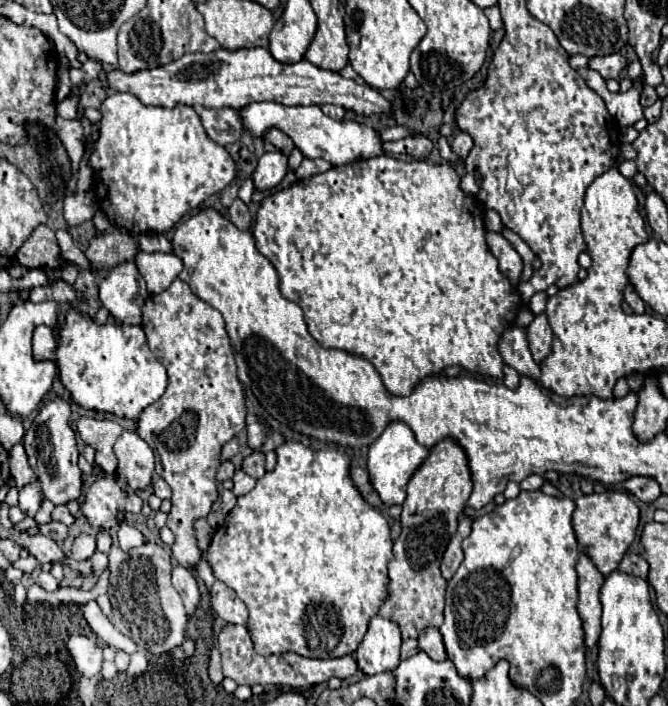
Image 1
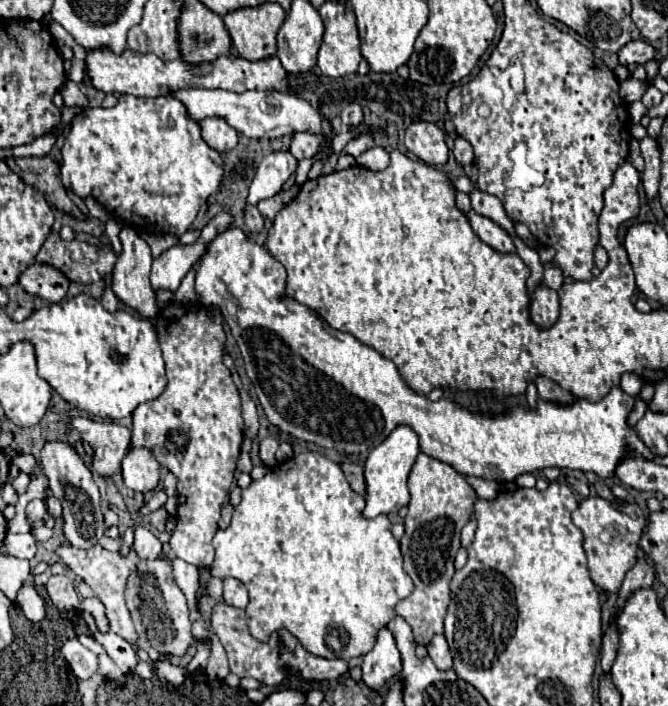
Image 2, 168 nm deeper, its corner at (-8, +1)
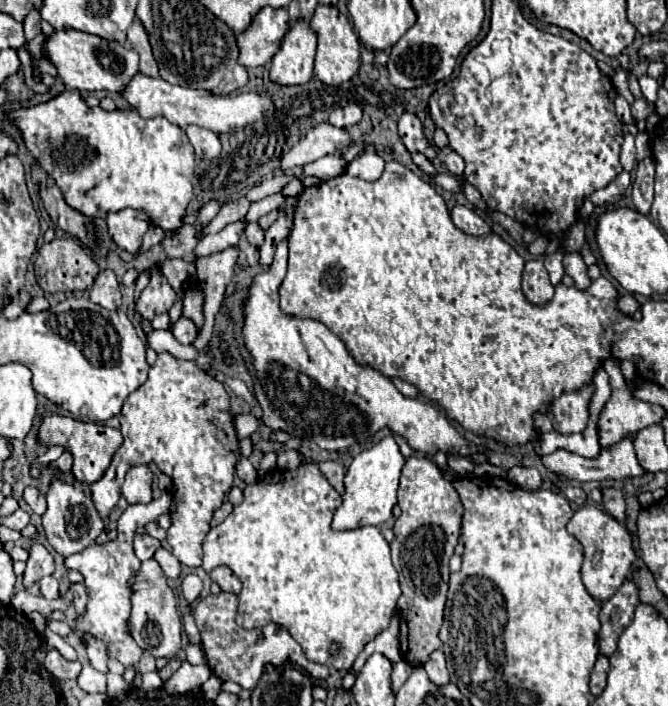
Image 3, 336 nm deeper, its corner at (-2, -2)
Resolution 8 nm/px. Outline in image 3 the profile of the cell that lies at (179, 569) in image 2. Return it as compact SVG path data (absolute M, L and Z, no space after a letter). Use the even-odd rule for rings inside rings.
M159 547L157 553L153 555L153 559L161 565L165 577L179 577L179 573L181 573L181 565L179 565L179 561L177 561L167 549Z

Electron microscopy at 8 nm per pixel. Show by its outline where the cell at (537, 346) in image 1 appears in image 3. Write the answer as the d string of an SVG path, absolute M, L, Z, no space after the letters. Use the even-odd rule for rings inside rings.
M529 259L523 269L523 293L531 303L543 305L553 297L553 285L543 267L543 259Z

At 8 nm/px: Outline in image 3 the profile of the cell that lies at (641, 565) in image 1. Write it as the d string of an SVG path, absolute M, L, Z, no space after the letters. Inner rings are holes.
M627 579L617 593L601 605L599 621L601 621L601 631L599 631L599 653L601 655L613 655L617 649L617 641L623 633L623 629L631 623L635 607L639 603L639 589L637 585Z

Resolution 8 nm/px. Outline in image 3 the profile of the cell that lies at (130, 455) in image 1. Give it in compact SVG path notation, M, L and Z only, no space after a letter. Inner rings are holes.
M135 465L127 471L121 495L127 499L129 505L133 503L151 503L151 483L153 483L153 473L149 471L147 465Z

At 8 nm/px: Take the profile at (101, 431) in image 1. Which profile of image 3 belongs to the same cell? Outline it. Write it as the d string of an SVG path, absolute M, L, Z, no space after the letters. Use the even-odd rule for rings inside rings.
M65 415L43 417L37 435L39 435L39 443L43 443L45 447L61 445L65 451L71 451L71 455L73 455L73 467L71 467L73 477L79 483L89 483L89 485L103 477L105 469L111 463L111 457L115 455L115 451L123 443L123 435L119 429L113 429L113 427L107 427L101 423L93 423L93 421L79 421L79 419L65 417Z

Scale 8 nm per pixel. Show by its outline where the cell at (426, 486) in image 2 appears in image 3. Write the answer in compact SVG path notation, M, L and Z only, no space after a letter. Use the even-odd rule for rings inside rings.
M409 457L405 461L397 499L401 515L393 525L395 539L391 541L391 557L401 583L401 597L397 603L401 615L401 655L409 665L419 667L435 649L441 649L437 633L443 625L449 559L459 541L463 505L451 481L441 475L433 461L421 457Z

